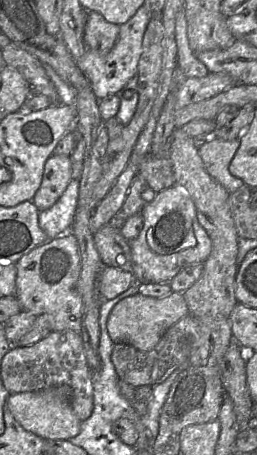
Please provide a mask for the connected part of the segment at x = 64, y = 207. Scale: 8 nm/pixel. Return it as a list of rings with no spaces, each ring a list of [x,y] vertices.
[[[72,179],[59,198],[49,209],[39,211],[39,226],[53,239],[67,233],[72,224],[78,203],[79,181]]]

